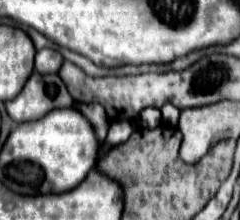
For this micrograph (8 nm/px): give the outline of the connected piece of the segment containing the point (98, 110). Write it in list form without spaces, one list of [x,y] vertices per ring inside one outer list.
[[[91,103],[91,105],[79,105],[77,107],[91,123],[95,135],[97,135],[97,141],[103,143],[105,141],[105,135],[107,135],[107,129],[109,129],[109,119],[105,115],[105,109],[97,103]]]

